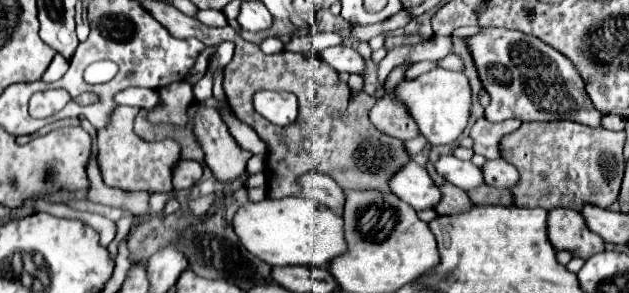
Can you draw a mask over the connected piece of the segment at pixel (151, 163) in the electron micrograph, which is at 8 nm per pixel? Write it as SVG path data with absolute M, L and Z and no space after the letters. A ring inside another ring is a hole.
M117 107L111 117L111 125L107 129L97 131L99 143L99 167L105 185L133 193L133 191L171 191L173 189L173 169L179 155L179 143L175 139L163 141L145 141L133 131L133 121L137 115L137 107Z

